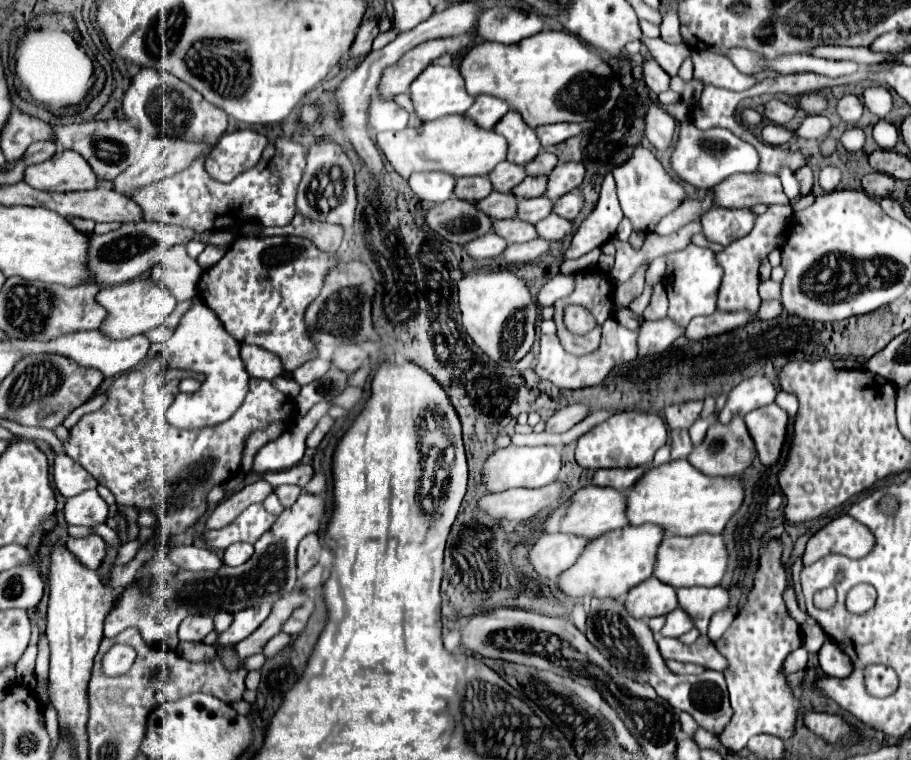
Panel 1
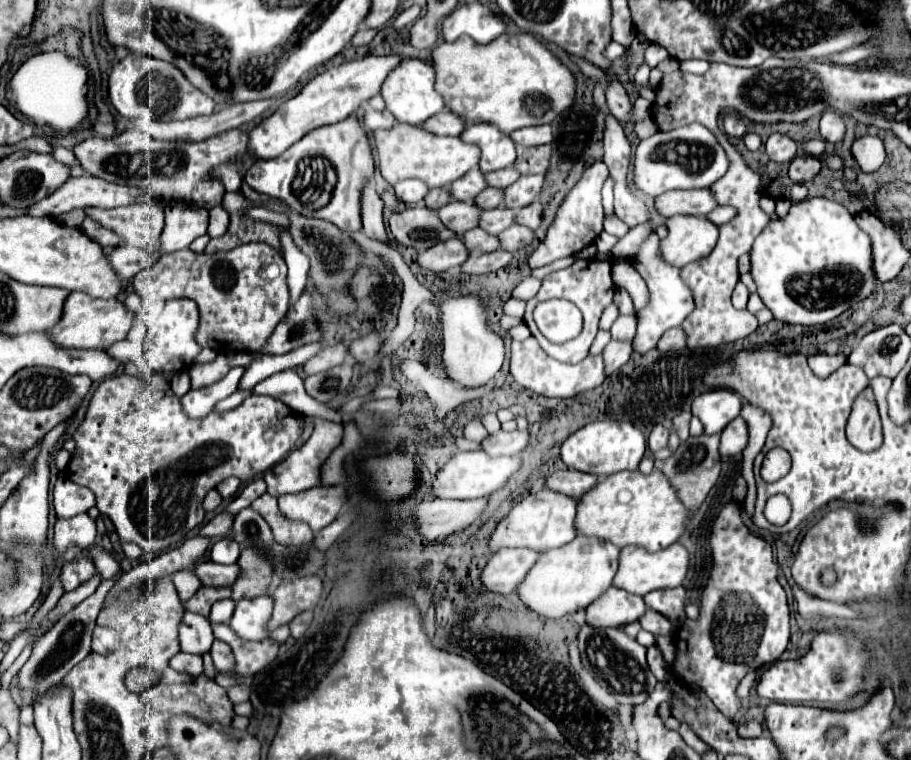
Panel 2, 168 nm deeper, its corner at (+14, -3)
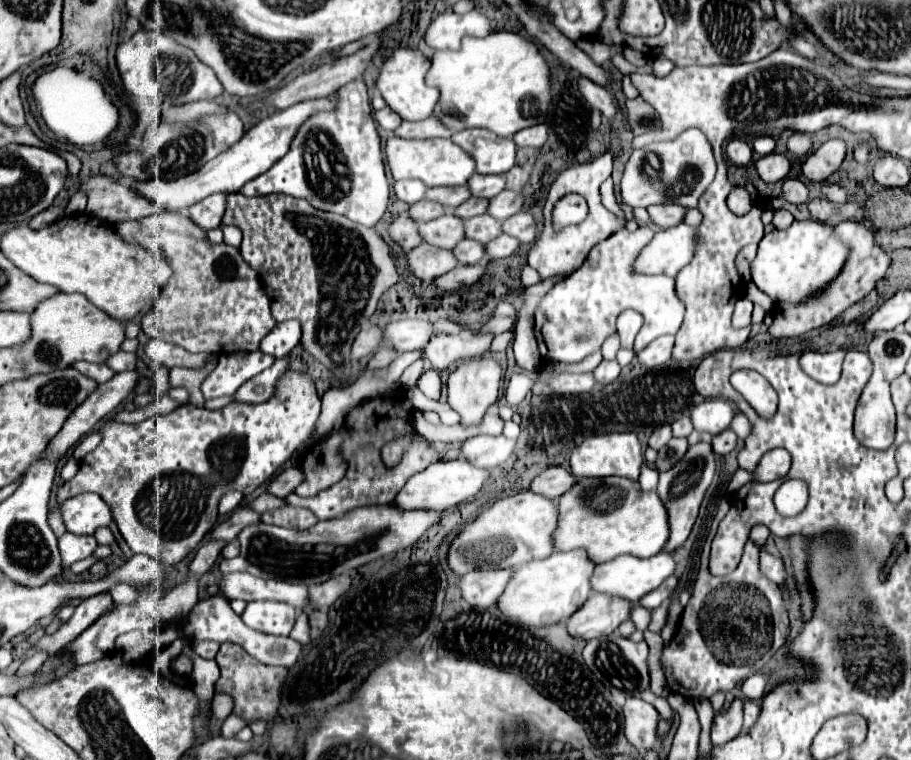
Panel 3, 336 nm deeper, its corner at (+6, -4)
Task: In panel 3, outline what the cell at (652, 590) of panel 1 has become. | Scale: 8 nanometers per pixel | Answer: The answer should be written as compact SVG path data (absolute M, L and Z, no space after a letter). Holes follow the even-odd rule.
M592 594L574 616L568 618L566 630L578 640L592 640L610 636L620 622L628 620L632 604L622 598L610 598L606 594Z

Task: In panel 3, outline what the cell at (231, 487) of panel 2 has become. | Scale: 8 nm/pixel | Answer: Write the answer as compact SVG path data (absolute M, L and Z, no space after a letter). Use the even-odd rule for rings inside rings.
M228 492L226 496L222 496L220 500L220 514L226 516L228 512L232 512L234 508L238 508L242 502L242 494L240 492Z

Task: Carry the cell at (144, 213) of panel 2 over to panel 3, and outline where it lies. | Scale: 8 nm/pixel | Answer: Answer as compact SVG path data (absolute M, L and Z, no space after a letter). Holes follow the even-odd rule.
M158 212L140 220L142 230L152 234L164 248L164 254L174 270L168 284L160 290L156 306L142 318L142 330L150 338L160 338L186 348L188 352L230 354L238 350L258 350L260 340L276 326L270 314L270 300L264 294L258 272L254 272L242 258L240 250L228 244L212 244L206 230L198 228L188 216L178 212Z

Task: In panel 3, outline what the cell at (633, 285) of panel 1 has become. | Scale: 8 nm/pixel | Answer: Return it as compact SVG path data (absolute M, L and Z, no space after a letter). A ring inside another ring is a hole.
M612 336L612 338L606 340L606 344L604 344L604 348L602 348L602 356L604 356L606 360L614 360L618 348L620 348L620 340L618 340L618 336Z

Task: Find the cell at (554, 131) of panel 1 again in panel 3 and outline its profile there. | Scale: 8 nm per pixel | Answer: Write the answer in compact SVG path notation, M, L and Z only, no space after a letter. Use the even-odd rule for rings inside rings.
M536 124L536 126L530 126L522 132L516 132L514 134L514 144L516 146L534 146L534 148L540 148L548 138L548 126L546 124Z

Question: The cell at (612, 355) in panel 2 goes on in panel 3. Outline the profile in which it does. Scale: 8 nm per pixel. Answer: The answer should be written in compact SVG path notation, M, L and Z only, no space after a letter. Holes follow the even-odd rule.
M612 360L612 362L600 362L598 366L596 366L596 370L592 372L594 374L594 380L598 382L598 384L610 384L610 382L614 382L616 378L618 378L618 374L620 374L620 366L618 366L618 362L616 360Z

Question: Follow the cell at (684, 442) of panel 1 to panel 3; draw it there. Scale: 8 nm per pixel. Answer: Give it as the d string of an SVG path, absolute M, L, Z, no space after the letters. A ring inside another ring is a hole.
M664 424L664 426L660 426L660 428L656 428L656 430L652 432L652 436L650 436L650 440L648 440L648 446L654 448L654 450L660 450L670 438L672 438L672 430L670 430L668 424Z

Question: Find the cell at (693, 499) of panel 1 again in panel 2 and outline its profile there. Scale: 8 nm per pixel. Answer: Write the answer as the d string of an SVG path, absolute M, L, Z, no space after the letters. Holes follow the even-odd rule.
M620 471L602 479L592 491L580 497L576 529L612 541L618 547L638 545L648 551L670 547L682 537L688 525L688 507L680 503L674 485L660 471L642 475L640 471Z

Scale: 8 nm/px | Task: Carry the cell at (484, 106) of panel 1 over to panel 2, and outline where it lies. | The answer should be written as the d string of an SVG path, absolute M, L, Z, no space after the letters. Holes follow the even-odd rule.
M444 109L438 115L434 115L430 121L426 121L422 127L430 129L434 135L460 135L468 127L468 123L462 117L454 115L452 111Z

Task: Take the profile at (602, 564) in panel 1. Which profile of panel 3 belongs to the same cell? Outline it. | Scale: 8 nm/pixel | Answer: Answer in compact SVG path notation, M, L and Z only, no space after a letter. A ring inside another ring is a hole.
M582 550L554 552L546 560L524 564L514 570L514 576L498 598L498 610L526 626L550 626L564 622L588 600L592 570L594 564Z

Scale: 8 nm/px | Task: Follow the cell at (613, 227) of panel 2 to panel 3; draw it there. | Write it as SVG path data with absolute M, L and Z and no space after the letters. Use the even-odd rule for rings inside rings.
M609 177L604 184L600 187L601 201L606 208L610 208L610 212L614 212L616 216L624 218L622 210L620 210L620 204L616 202L616 196L614 196L614 184L611 177Z

